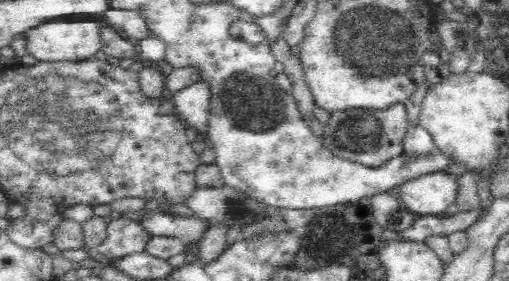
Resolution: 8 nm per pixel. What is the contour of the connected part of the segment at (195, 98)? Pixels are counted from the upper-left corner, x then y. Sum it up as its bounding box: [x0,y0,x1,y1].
[173,82,211,140]

